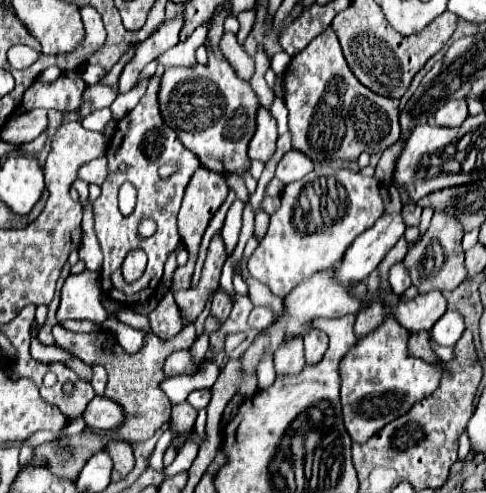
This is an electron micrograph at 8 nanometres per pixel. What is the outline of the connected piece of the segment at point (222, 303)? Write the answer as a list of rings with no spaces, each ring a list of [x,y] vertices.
[[[217,289],[217,293],[215,293],[215,297],[213,297],[213,307],[211,307],[211,313],[215,315],[215,317],[219,317],[221,321],[225,321],[227,317],[229,317],[229,313],[231,313],[231,309],[233,309],[233,297],[225,291],[225,289]]]

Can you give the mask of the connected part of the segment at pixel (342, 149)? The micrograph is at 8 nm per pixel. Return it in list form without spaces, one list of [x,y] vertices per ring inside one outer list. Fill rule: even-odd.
[[[325,29],[291,59],[285,71],[285,89],[293,149],[303,151],[315,163],[325,159],[357,161],[361,151],[385,151],[401,135],[399,101],[381,97],[355,79],[333,29]]]

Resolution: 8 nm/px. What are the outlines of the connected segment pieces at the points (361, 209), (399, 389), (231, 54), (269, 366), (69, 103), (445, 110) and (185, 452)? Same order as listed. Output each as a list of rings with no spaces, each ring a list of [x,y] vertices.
[[[321,165],[321,173],[313,171],[285,187],[281,207],[271,215],[265,239],[249,257],[249,273],[263,281],[271,293],[285,297],[305,277],[337,265],[353,239],[369,229],[381,215],[381,181],[349,169]]]
[[[385,305],[383,309],[387,313],[385,323],[367,337],[361,337],[341,361],[343,421],[355,443],[367,443],[387,423],[405,415],[413,403],[431,395],[441,381],[441,365],[429,365],[411,357],[407,351],[409,331],[393,319]]]
[[[223,33],[223,37],[221,37],[221,51],[223,51],[223,55],[227,57],[227,61],[231,63],[231,67],[239,73],[239,77],[243,79],[243,81],[251,81],[251,77],[253,77],[253,73],[255,73],[255,61],[245,53],[245,49],[237,43],[237,39],[235,39],[235,35],[233,33]]]
[[[263,355],[263,359],[259,361],[257,377],[259,377],[259,389],[265,389],[275,381],[275,369],[273,369],[273,357],[271,355]]]
[[[63,71],[53,83],[35,81],[23,95],[25,109],[57,109],[63,113],[79,111],[83,105],[83,79],[77,71]]]
[[[455,99],[451,103],[445,103],[439,107],[435,113],[435,123],[439,127],[459,127],[467,119],[467,101],[465,99]]]
[[[187,441],[187,443],[185,443],[181,449],[179,449],[177,459],[175,459],[175,461],[173,461],[169,467],[165,467],[165,475],[169,477],[169,475],[181,473],[181,471],[189,471],[191,463],[195,461],[197,451],[199,451],[199,445],[197,445],[195,441]]]

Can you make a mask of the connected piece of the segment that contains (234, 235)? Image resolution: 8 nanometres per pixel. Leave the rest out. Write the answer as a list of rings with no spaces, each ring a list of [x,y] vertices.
[[[237,199],[233,203],[233,207],[229,209],[227,213],[227,219],[225,219],[225,225],[223,225],[223,231],[221,231],[221,237],[223,237],[223,245],[225,245],[225,253],[227,257],[233,255],[235,247],[237,247],[237,241],[239,241],[239,231],[241,231],[241,213],[243,213],[243,203]]]

